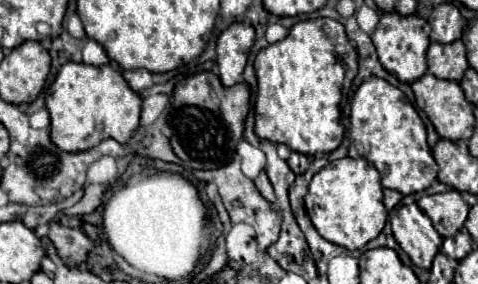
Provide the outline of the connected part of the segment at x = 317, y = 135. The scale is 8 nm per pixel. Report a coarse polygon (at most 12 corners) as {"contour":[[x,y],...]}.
{"contour":[[333,18],[255,58],[255,134],[315,156],[345,134],[359,56]]}

